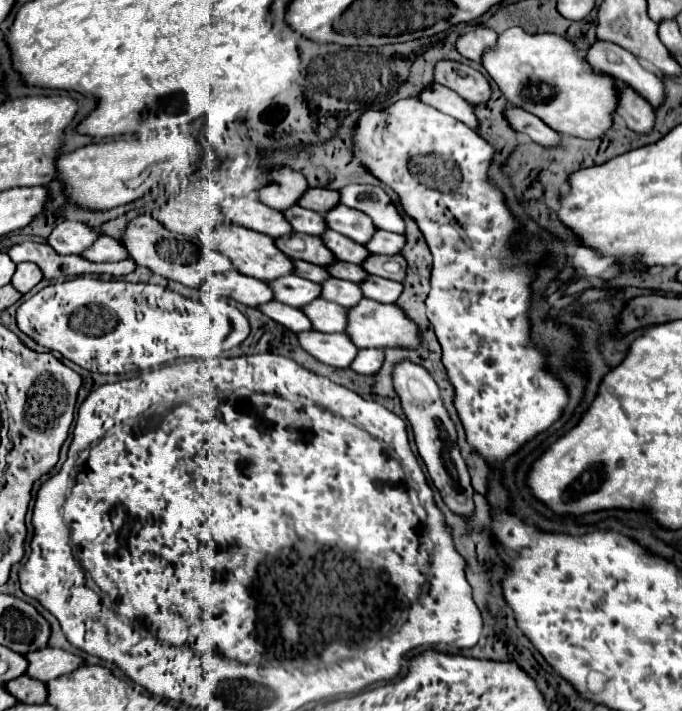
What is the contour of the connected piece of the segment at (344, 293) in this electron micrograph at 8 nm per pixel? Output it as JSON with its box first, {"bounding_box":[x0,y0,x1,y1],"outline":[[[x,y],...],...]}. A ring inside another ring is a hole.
{"bounding_box":[322,279,362,309],"outline":[[[326,279],[322,283],[322,297],[332,301],[332,303],[338,303],[338,305],[350,309],[362,299],[362,293],[360,293],[358,283],[342,281],[342,279]],[[350,295],[354,295],[354,297],[350,297]]]}

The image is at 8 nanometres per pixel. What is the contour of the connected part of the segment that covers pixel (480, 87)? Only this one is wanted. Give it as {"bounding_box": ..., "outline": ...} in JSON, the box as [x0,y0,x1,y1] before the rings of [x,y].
{"bounding_box":[434,59,490,103],"outline":[[[442,59],[434,67],[434,81],[450,87],[468,103],[484,103],[490,99],[490,83],[486,77],[466,63]]]}

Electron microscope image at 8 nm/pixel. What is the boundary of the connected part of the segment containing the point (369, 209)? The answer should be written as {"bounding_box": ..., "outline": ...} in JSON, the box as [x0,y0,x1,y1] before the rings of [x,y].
{"bounding_box":[340,185,404,233],"outline":[[[346,185],[340,189],[340,203],[364,211],[376,229],[402,233],[404,219],[396,205],[388,199],[386,191],[378,185]]]}

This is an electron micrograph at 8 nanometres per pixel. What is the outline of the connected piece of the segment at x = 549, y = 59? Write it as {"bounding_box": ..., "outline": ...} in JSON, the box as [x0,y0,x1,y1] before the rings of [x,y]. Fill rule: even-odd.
{"bounding_box":[482,27,616,139],"outline":[[[512,27],[498,37],[492,49],[484,51],[482,65],[510,105],[540,117],[562,135],[596,139],[612,125],[612,113],[616,111],[612,79],[592,73],[588,61],[576,53],[574,43],[560,35],[530,35],[522,27]]]}

